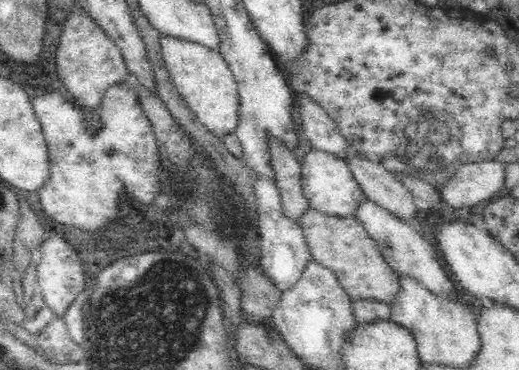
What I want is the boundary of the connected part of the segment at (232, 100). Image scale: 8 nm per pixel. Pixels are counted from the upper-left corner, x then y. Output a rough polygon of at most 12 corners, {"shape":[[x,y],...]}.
{"shape":[[162,35],[186,105],[214,135],[236,135],[238,85],[222,53]]}

